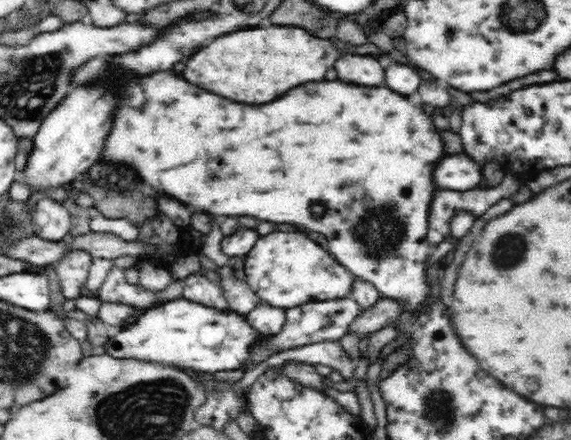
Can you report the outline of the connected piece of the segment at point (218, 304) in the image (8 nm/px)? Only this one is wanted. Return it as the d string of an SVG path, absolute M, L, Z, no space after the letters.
M198 272L191 274L189 278L185 278L183 281L182 298L204 304L225 314L233 311L229 301L223 296L220 277L217 277L215 282L211 282Z

